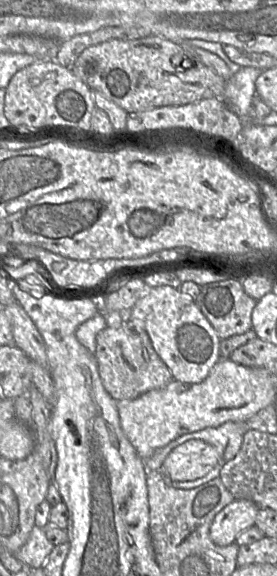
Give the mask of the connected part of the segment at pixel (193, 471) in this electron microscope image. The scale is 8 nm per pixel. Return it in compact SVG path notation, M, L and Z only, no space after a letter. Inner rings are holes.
M189 440L167 455L162 474L172 481L194 481L206 476L222 461L223 456L213 445L203 440Z

